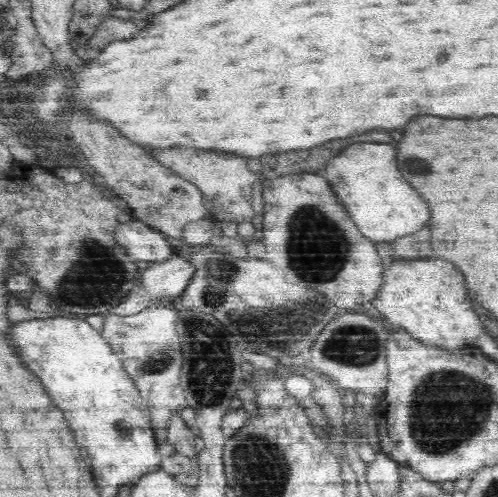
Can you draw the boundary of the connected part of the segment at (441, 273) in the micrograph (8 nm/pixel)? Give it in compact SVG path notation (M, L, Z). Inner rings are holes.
M444 258L391 262L384 271L383 289L372 304L383 314L389 326L390 322L398 322L408 330L411 338L429 348L445 352L458 350L474 345L482 332L482 320L474 308L470 308L472 304L468 304L464 276Z

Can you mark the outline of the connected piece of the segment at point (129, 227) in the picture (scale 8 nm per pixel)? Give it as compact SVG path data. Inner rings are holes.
M139 219L118 224L116 240L132 258L146 264L159 263L176 254L176 242L162 230L150 227Z

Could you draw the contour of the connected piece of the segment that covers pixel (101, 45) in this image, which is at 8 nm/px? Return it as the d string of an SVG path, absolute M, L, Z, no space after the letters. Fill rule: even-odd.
M106 16L95 28L88 44L90 48L102 52L112 42L134 38L140 31L141 27L137 23Z

